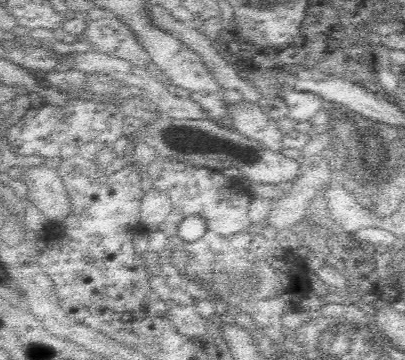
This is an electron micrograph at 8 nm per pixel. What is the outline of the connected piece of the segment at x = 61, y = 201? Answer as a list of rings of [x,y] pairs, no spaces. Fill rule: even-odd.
[[[44,163],[25,170],[24,180],[32,204],[50,220],[60,222],[68,214],[68,195],[57,169]]]

